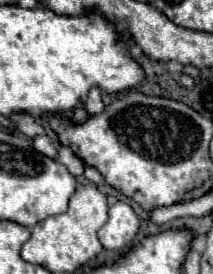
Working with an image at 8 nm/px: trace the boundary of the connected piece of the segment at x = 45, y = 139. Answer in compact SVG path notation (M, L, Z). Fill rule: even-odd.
M48 135L34 137L34 147L36 147L36 151L40 151L46 157L52 157L52 159L56 157L56 145L54 145L54 141Z

